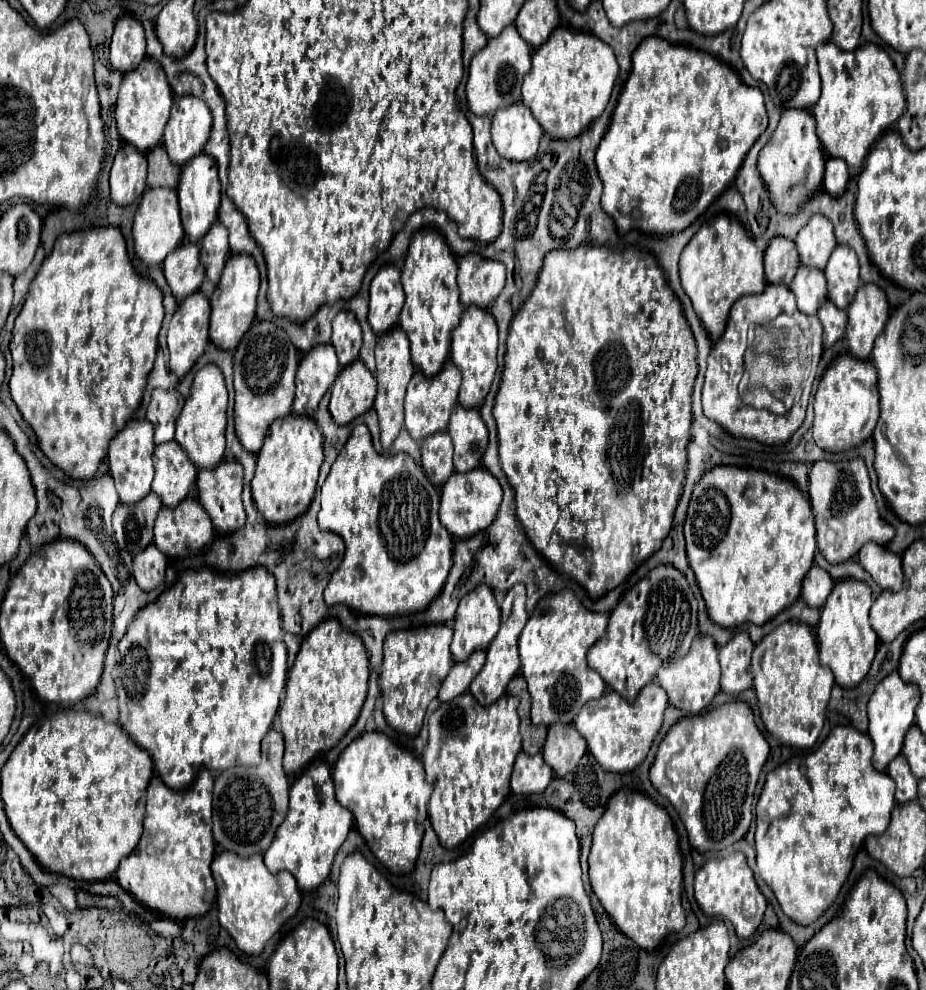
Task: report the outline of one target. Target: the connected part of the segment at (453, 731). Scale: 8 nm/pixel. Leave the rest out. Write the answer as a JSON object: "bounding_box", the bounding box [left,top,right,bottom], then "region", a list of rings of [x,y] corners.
{"bounding_box":[422,692,521,844],"region":[[[463,692],[457,698],[439,704],[437,710],[431,714],[428,721],[429,739],[422,762],[427,781],[433,784],[433,794],[429,800],[429,818],[435,834],[443,844],[465,842],[479,826],[483,826],[493,816],[493,812],[509,794],[509,778],[515,758],[521,752],[517,706],[519,698],[513,694],[503,694],[497,702],[483,708],[469,692]]]}

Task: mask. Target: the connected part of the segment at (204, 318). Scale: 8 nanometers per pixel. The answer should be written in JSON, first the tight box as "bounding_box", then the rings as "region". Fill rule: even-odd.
{"bounding_box":[167,292,209,378],"region":[[[195,292],[185,298],[173,314],[167,334],[169,368],[179,378],[193,368],[209,342],[209,312],[209,300],[203,292]]]}

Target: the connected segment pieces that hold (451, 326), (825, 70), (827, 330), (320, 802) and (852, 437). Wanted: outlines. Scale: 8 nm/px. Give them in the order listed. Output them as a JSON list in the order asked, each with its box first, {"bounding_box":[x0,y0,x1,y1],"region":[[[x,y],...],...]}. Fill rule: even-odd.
[{"bounding_box":[399,230,463,376],"region":[[[417,230],[417,234],[413,234],[411,238],[401,274],[405,304],[399,314],[399,326],[409,336],[413,364],[421,368],[425,376],[437,374],[437,370],[441,370],[441,366],[449,358],[451,332],[455,330],[463,314],[455,276],[457,258],[447,246],[443,234],[437,230]]]},{"bounding_box":[813,42,907,170],"region":[[[833,42],[817,46],[823,92],[813,106],[817,136],[833,158],[843,158],[849,168],[859,170],[871,144],[887,132],[905,112],[907,100],[899,72],[889,54],[877,44],[863,44],[853,52],[837,48]]]},{"bounding_box":[817,300,847,346],"region":[[[825,300],[817,310],[817,318],[823,324],[823,346],[833,346],[845,334],[845,318],[847,312],[837,308],[831,300]]]},{"bounding_box":[265,760,353,892],"region":[[[313,760],[289,790],[289,812],[265,852],[265,866],[273,874],[281,870],[291,872],[301,892],[313,892],[327,880],[333,858],[345,842],[351,826],[353,814],[337,802],[329,766],[323,760]]]},{"bounding_box":[813,354,879,452],"region":[[[851,354],[837,356],[825,370],[817,394],[815,394],[815,420],[813,440],[819,448],[829,452],[841,452],[851,446],[859,446],[871,438],[879,418],[879,390],[877,370],[871,360],[861,360]]]}]

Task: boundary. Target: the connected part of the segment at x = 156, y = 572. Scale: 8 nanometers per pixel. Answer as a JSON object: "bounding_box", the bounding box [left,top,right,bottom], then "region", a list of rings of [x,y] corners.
{"bounding_box":[133,546,167,590],"region":[[[147,546],[133,556],[133,578],[141,590],[153,590],[163,582],[167,566],[167,556],[157,550],[157,546]]]}

